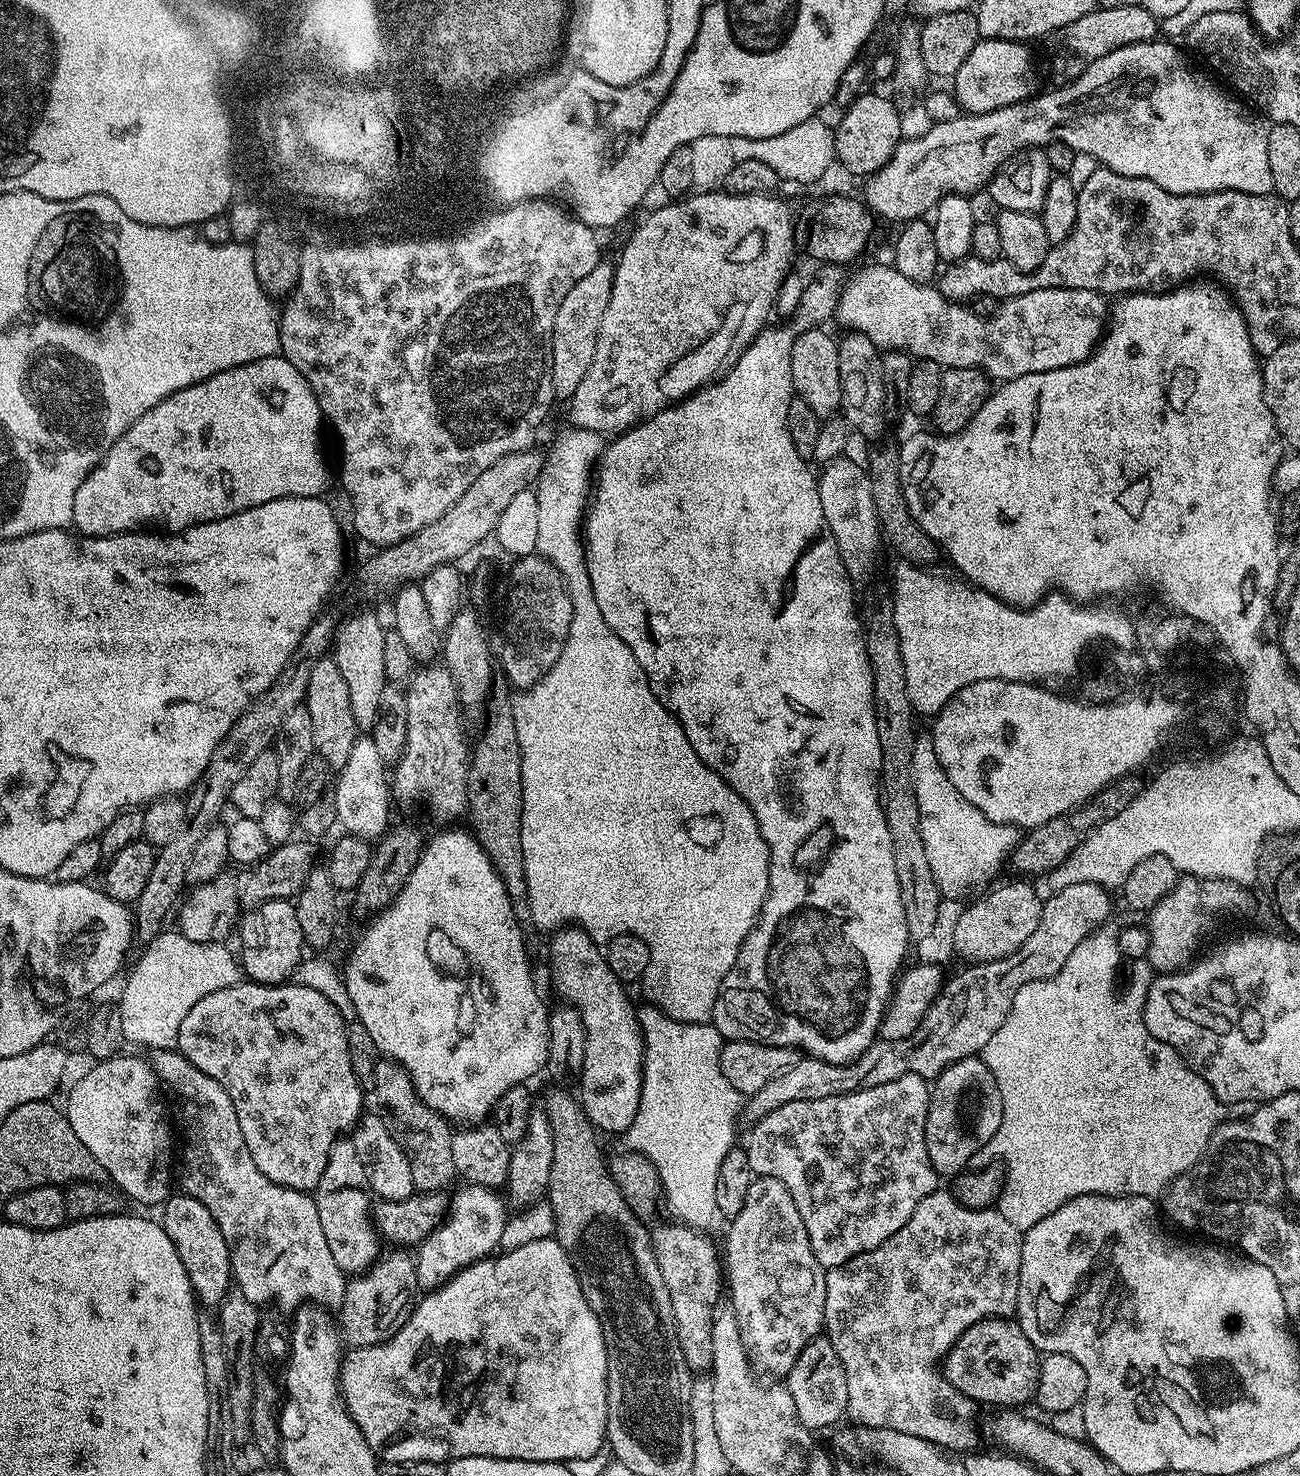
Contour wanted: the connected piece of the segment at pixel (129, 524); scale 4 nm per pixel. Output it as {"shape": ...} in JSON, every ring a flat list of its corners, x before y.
{"shape":[[282,354,267,356,266,358,255,360,249,364,243,364,242,366,234,366,230,370,222,370,218,374,214,374,202,382,190,385,189,388,178,390,173,396,169,396,167,400,164,400,158,406,146,410,146,414,142,414,142,418,138,418,133,422,126,430,126,434,122,434,122,438,118,438,118,442,114,442,114,446,110,446,110,450,101,458,100,465,92,470,91,474,82,482,82,486,78,486,78,490,74,494,74,514,72,515,72,524,74,525,75,531,85,536,95,538,98,536,114,536,122,532,134,532,143,529,145,526,152,526,148,524,157,524,157,526,160,527,157,529,160,530,183,530,186,528,192,528,195,524,205,524,211,520,221,520,227,516,233,516,242,510,250,510,254,506,262,506,266,502,274,502,278,498,286,498,287,496,320,496,321,493,323,493,323,488,328,484,328,468,324,465,324,452,320,449,320,420,322,424,320,403,314,394,314,390,306,382,304,375,301,374,299,370,297,370]]}

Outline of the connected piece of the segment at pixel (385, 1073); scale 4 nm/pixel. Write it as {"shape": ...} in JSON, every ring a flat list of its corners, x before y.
{"shape":[[377,1059,374,1066,374,1087,370,1096,376,1099,375,1111,380,1121,390,1130,394,1142,402,1146,406,1162,410,1164,410,1175,414,1178,416,1192,439,1192,447,1189,447,1184,454,1180,454,1154,450,1154,452,1132,449,1121,440,1113,430,1110,426,1102,414,1090,414,1082,408,1072,395,1060]]}

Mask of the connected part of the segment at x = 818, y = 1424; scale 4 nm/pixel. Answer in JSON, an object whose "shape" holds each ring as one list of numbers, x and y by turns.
{"shape":[[827,1335,816,1336,804,1347,802,1354,798,1354,798,1362,794,1362,787,1374,786,1387,790,1390,790,1398,794,1398,794,1410,804,1428,828,1428,845,1419,848,1410,846,1370,842,1370,842,1362,838,1362,838,1354,834,1354,834,1346]]}

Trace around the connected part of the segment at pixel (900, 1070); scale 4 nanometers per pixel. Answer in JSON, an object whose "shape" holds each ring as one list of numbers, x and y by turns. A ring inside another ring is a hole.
{"shape":[[1078,882,1065,888,1057,888,1051,893,1052,897,1044,900,1044,909,1038,918,1038,926,1034,926,1034,934,1018,946,1010,954,1006,954,997,960,988,960,985,964,972,964,964,966,964,969,956,977,945,983,941,993,931,1006,926,1010,920,1024,906,1038,897,1040,881,1040,876,1038,871,1046,862,1055,849,1061,848,1064,835,1064,819,1060,817,1056,805,1055,794,1066,782,1070,778,1075,770,1078,760,1090,747,1097,742,1108,742,1120,745,1125,751,1126,766,1114,778,1110,778,1106,786,1106,786,1102,814,1102,814,1098,834,1098,842,1094,857,1092,870,1086,882,1086,882,1082,894,1082,894,1078,902,1078,902,1074,918,1074,925,1078,935,1078,940,1075,943,1068,949,1068,954,1062,968,1060,975,1054,983,1053,986,1042,990,1040,1006,1022,1010,1014,1012,1000,1018,994,1018,990,1035,980,1048,980,1062,968,1066,958,1074,952,1074,946,1081,944,1091,932,1096,931,1105,923,1104,920,1111,910,1112,904,1108,901,1109,889,1101,884,1090,882]]}

